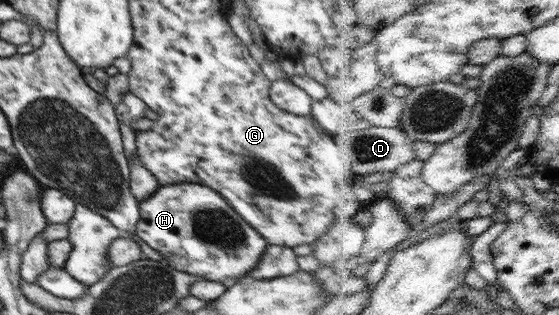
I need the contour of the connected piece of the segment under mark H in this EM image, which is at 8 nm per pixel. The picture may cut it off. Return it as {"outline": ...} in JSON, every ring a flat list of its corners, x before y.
{"outline":[[188,182,159,185,148,198,139,202,139,211,136,234,162,255,165,264,227,286,244,281,269,245,220,193,204,185]]}

